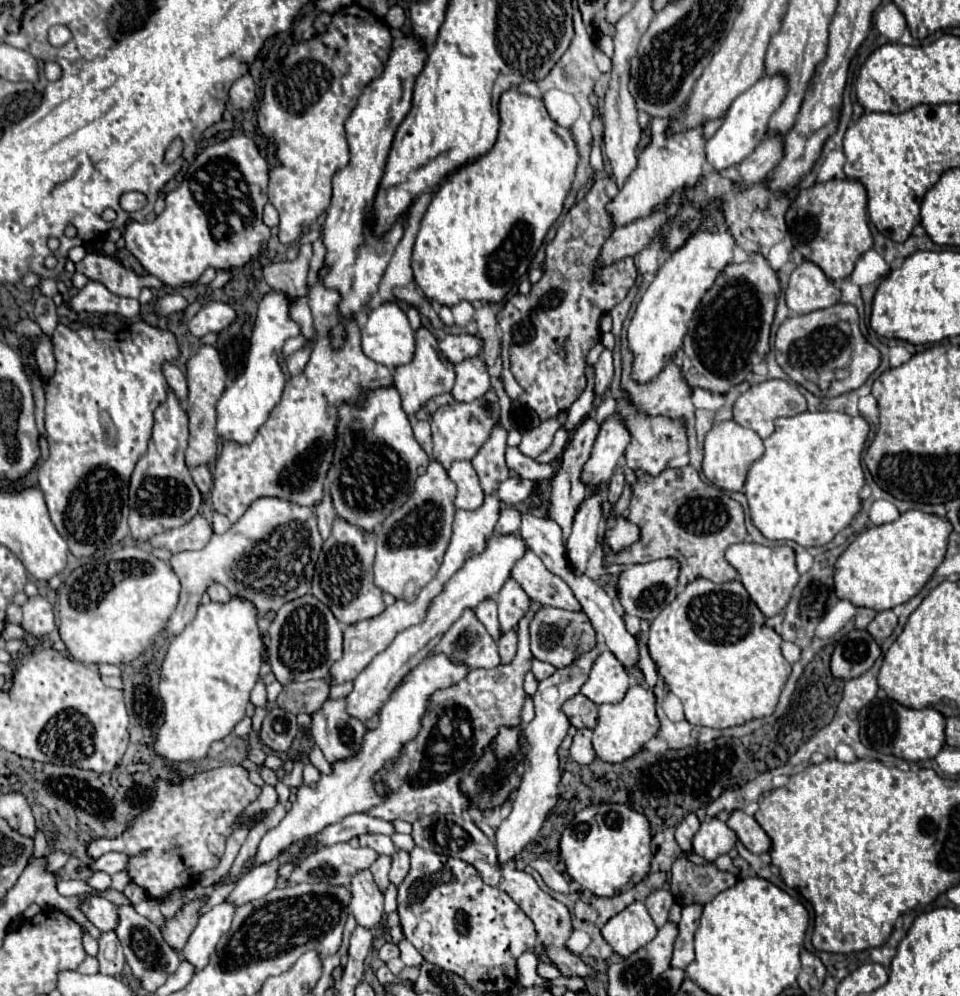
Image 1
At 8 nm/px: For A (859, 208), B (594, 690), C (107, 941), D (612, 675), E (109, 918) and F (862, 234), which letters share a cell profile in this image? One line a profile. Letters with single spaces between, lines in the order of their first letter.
A F
B D
C
E

